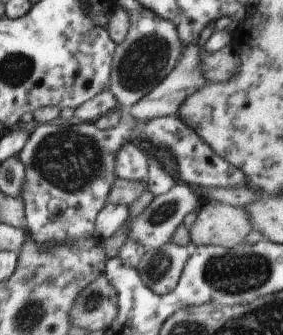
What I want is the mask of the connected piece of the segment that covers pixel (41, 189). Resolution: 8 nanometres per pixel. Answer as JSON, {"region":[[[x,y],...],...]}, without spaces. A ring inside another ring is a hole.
{"region":[[[122,109],[117,127],[97,129],[94,123],[59,125],[43,123],[33,125],[27,143],[18,153],[25,167],[25,183],[21,197],[25,203],[25,224],[33,241],[43,245],[67,245],[73,239],[95,236],[99,210],[115,183],[115,157],[117,151],[132,141],[151,143],[171,151],[180,178],[189,185],[233,188],[247,185],[245,173],[232,163],[219,157],[191,127],[177,116],[159,117],[144,122],[135,120],[128,110]]]}

